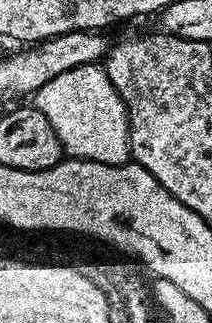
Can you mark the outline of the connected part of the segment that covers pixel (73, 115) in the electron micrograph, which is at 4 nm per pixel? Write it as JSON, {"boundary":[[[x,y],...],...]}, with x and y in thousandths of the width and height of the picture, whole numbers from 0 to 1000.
{"boundary":[[[472,195],[368,201],[311,226],[274,226],[274,238],[217,251],[170,282],[160,325],[236,375],[288,458],[335,489],[514,505],[524,517],[608,502],[604,344]]]}

